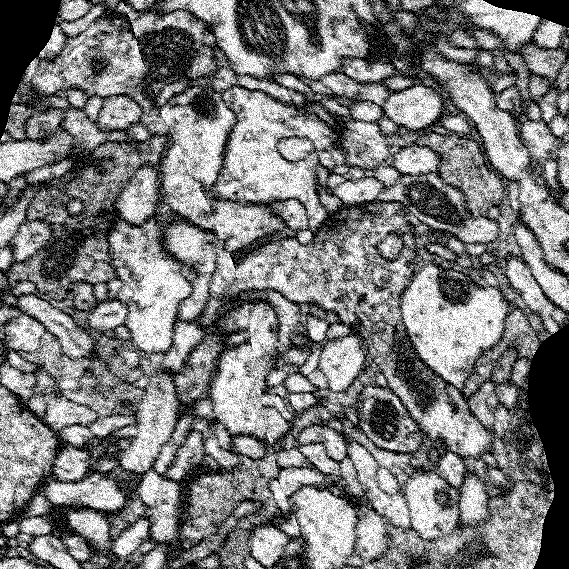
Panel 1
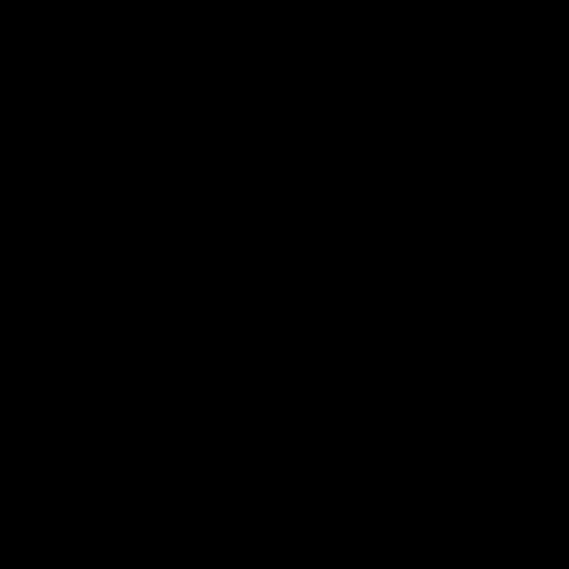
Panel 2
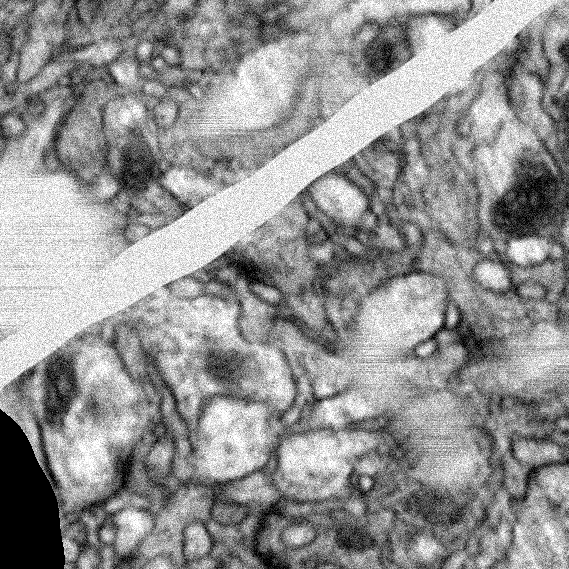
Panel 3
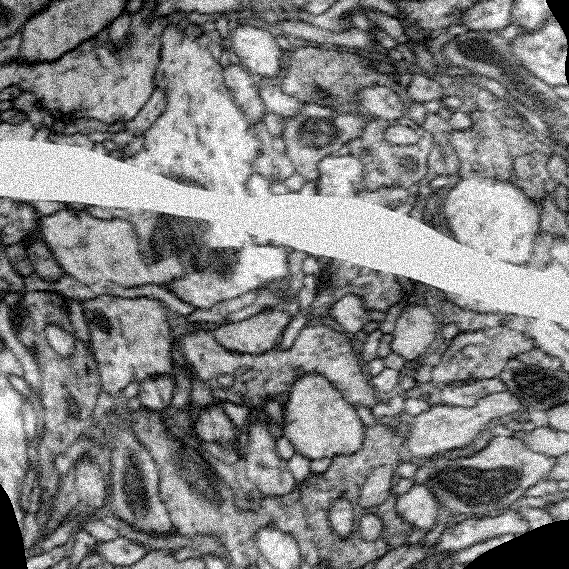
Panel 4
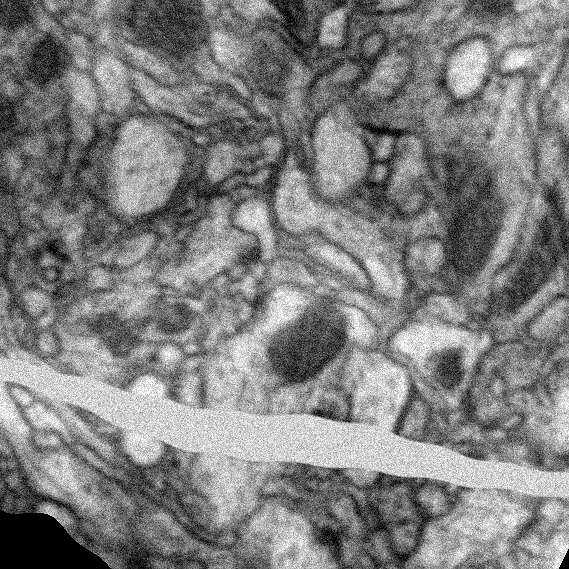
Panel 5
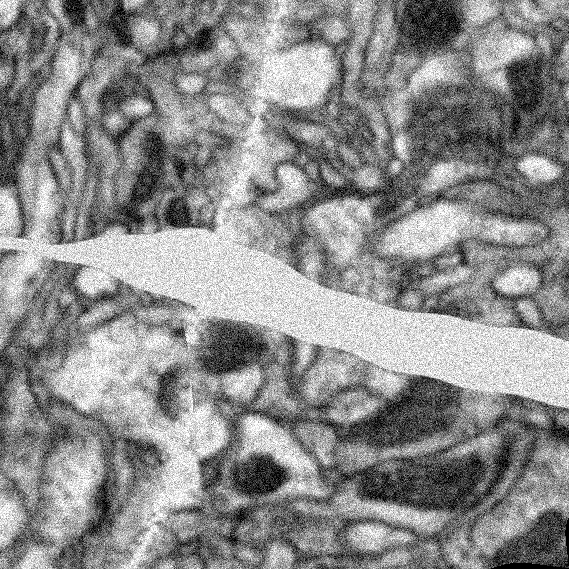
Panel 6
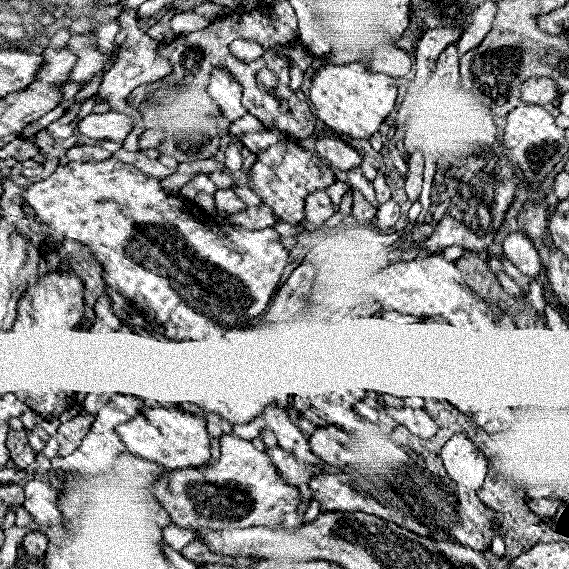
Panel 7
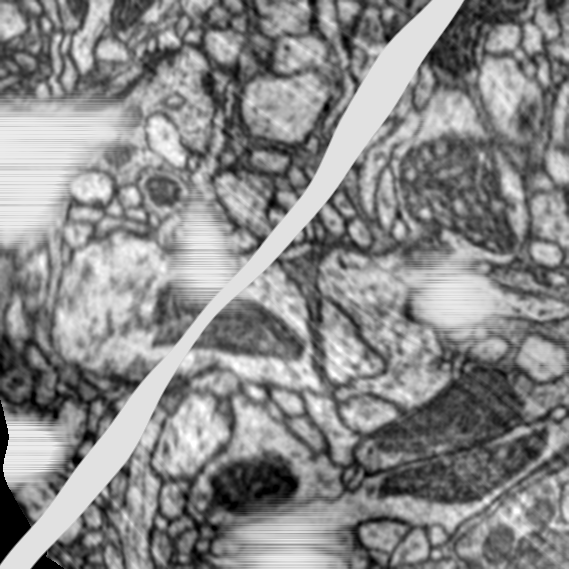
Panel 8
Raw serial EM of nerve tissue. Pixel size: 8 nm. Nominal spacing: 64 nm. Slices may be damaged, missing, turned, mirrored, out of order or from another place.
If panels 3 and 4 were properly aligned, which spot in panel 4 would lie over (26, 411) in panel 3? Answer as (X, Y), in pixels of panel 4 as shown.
(101, 20)

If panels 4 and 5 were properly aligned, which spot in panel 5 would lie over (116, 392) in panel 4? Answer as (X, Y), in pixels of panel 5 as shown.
(484, 333)

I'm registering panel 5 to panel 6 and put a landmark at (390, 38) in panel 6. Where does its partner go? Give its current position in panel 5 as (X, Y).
(160, 56)

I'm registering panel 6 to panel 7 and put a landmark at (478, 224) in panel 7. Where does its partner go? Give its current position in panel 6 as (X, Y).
(483, 157)

